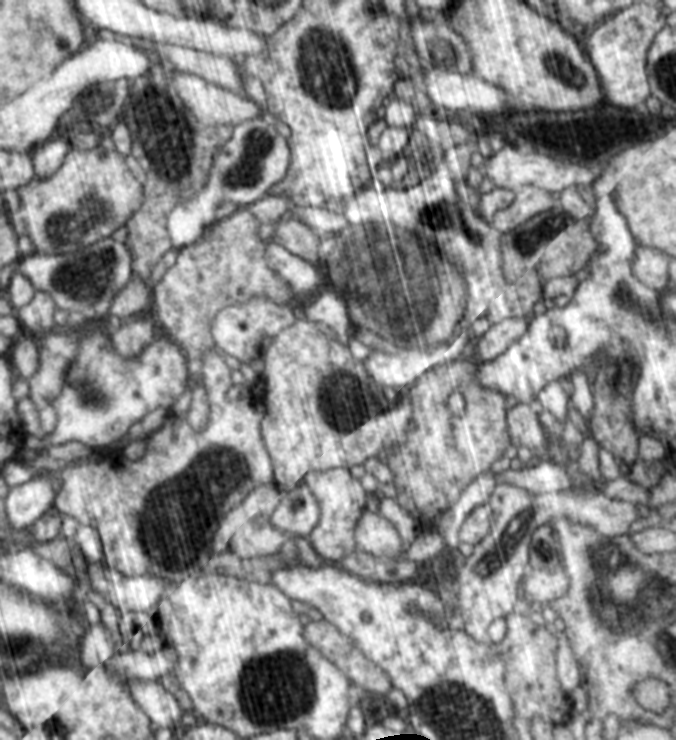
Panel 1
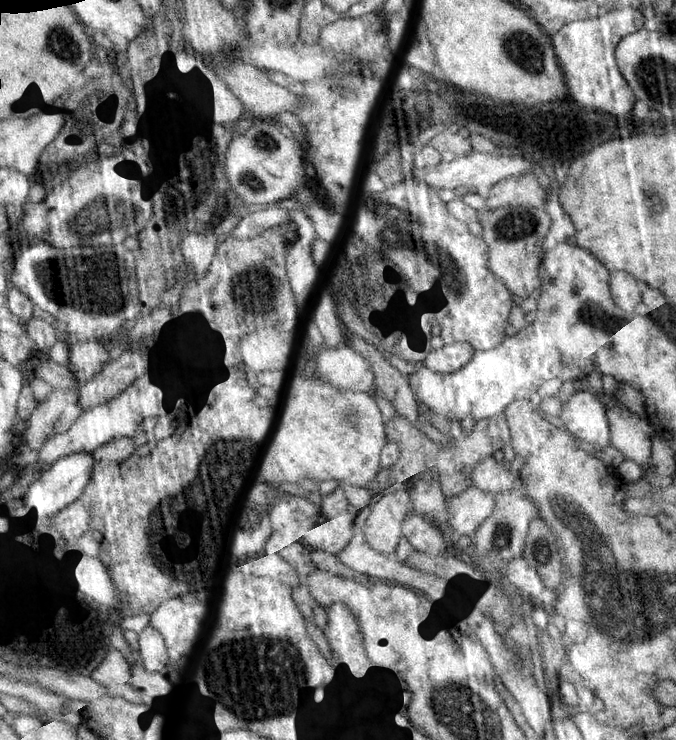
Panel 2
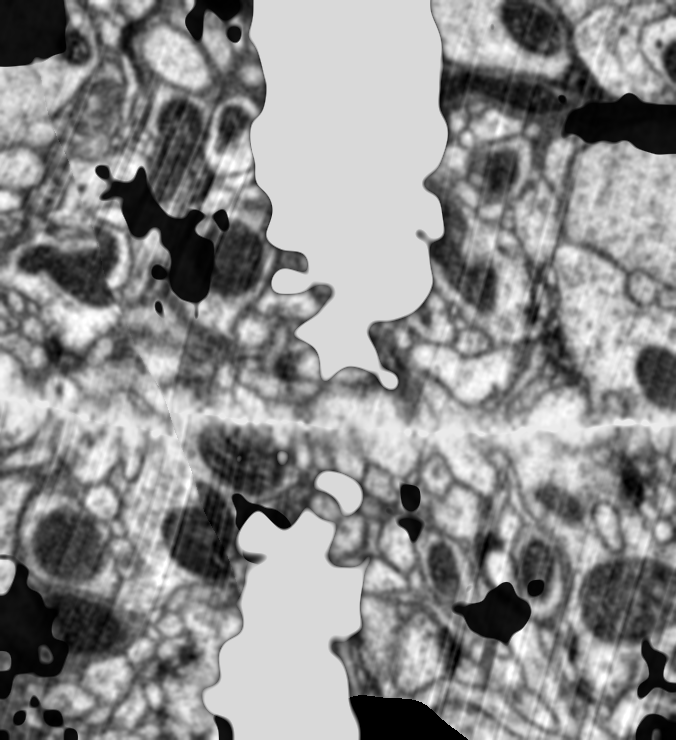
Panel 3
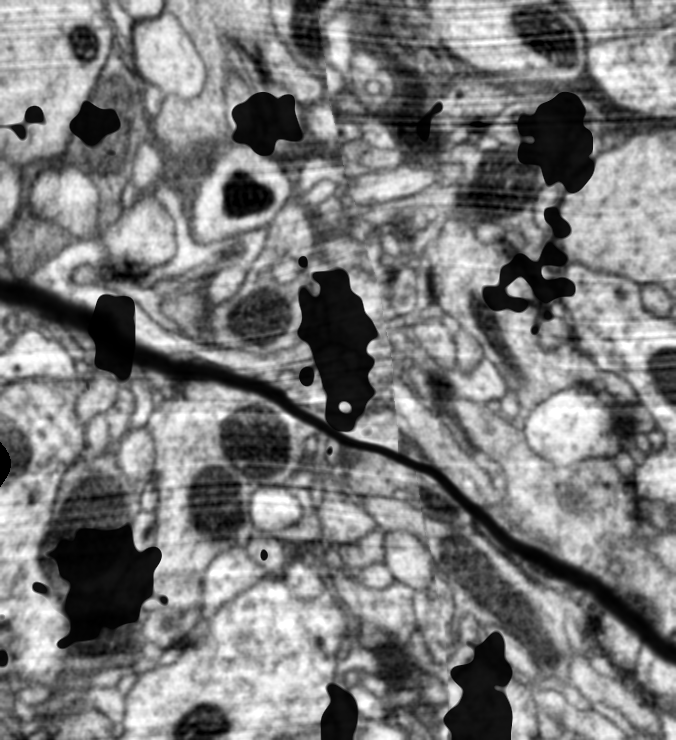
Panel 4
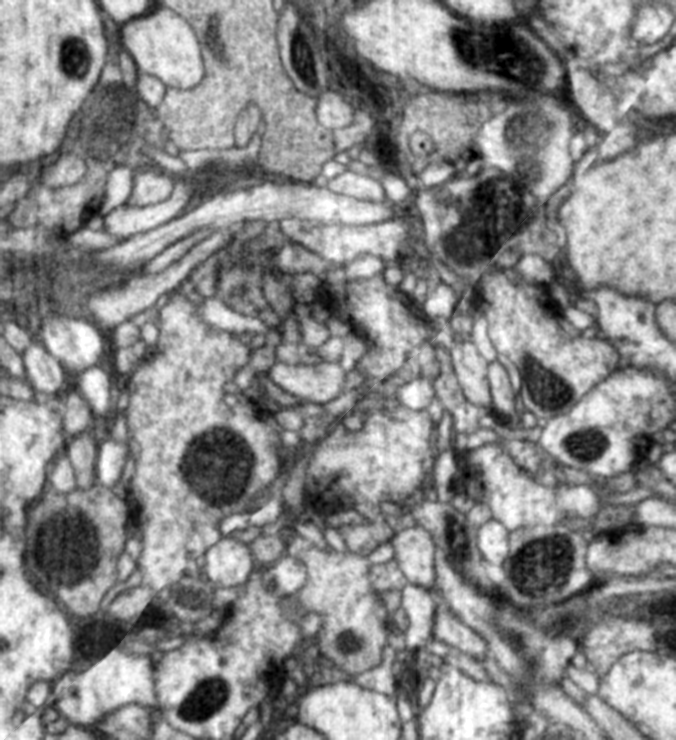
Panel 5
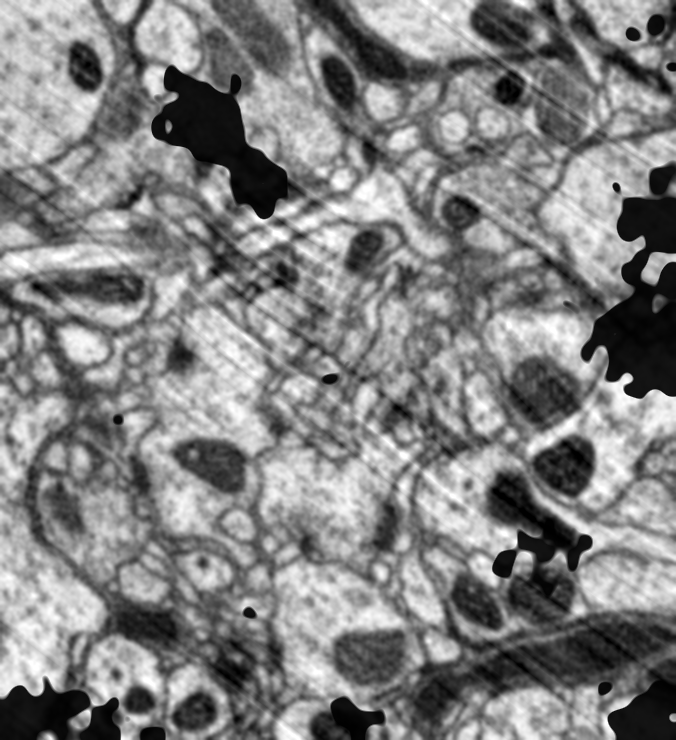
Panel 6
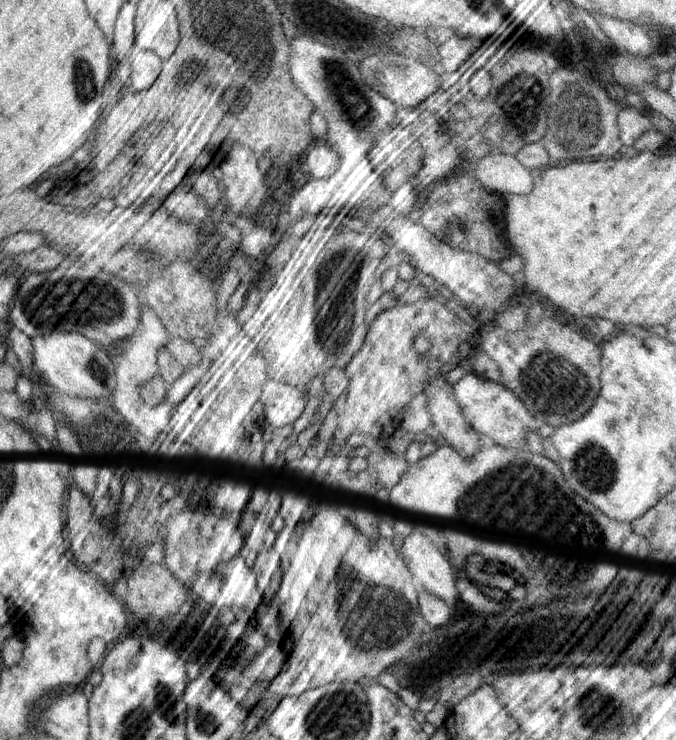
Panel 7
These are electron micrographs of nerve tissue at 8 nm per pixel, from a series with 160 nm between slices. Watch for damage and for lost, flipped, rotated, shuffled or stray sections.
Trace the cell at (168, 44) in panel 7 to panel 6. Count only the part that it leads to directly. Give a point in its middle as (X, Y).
(161, 32)

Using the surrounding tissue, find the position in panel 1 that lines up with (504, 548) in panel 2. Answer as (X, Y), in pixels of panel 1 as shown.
(504, 552)

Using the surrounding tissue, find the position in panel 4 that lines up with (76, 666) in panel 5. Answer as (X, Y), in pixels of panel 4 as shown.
(86, 663)

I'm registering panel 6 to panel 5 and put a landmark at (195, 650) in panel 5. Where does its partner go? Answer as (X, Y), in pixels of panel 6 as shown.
(184, 660)

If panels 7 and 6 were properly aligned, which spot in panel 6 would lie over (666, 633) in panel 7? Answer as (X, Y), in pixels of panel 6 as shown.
(643, 653)

